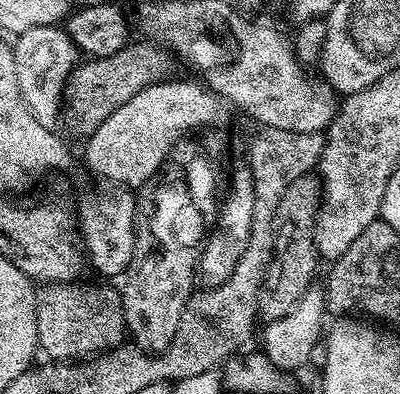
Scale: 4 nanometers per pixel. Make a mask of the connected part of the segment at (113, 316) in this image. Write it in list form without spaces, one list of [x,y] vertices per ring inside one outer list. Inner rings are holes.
[[[73,281],[71,283],[50,283],[41,286],[38,291],[38,341],[40,342],[39,350],[48,354],[47,358],[52,361],[79,361],[89,358],[93,355],[99,355],[105,351],[112,350],[113,347],[121,346],[126,339],[126,328],[124,326],[124,310],[122,309],[122,297],[119,290],[114,286],[111,287],[111,282],[100,281],[104,283],[84,283],[85,281]]]

